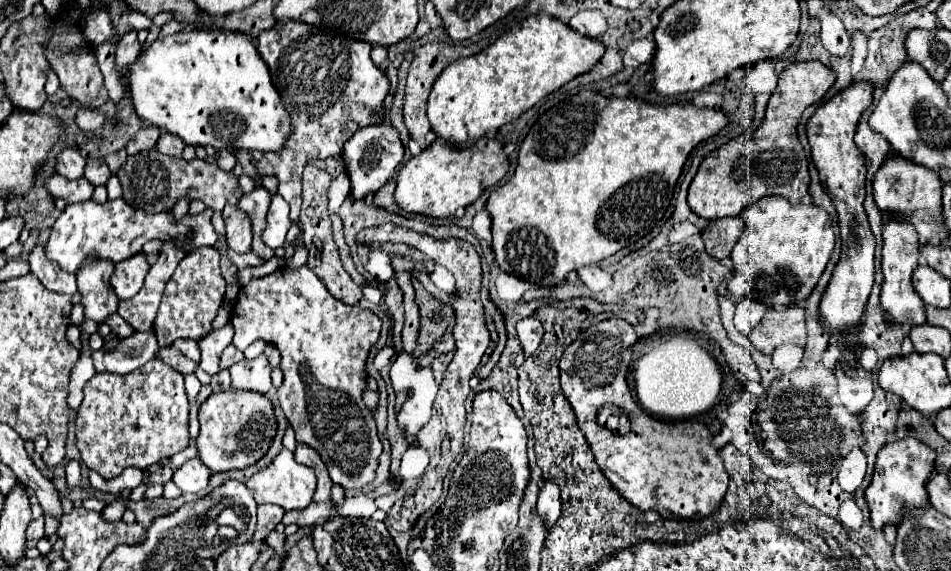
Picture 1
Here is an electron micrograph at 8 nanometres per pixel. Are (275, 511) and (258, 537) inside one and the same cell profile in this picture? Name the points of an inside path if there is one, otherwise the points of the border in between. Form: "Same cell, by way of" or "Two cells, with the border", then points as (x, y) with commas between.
Same cell, by way of (261, 523)

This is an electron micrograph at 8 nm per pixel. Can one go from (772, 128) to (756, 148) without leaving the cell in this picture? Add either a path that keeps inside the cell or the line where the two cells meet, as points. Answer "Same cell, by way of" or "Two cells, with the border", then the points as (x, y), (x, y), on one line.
Same cell, by way of (765, 145)

